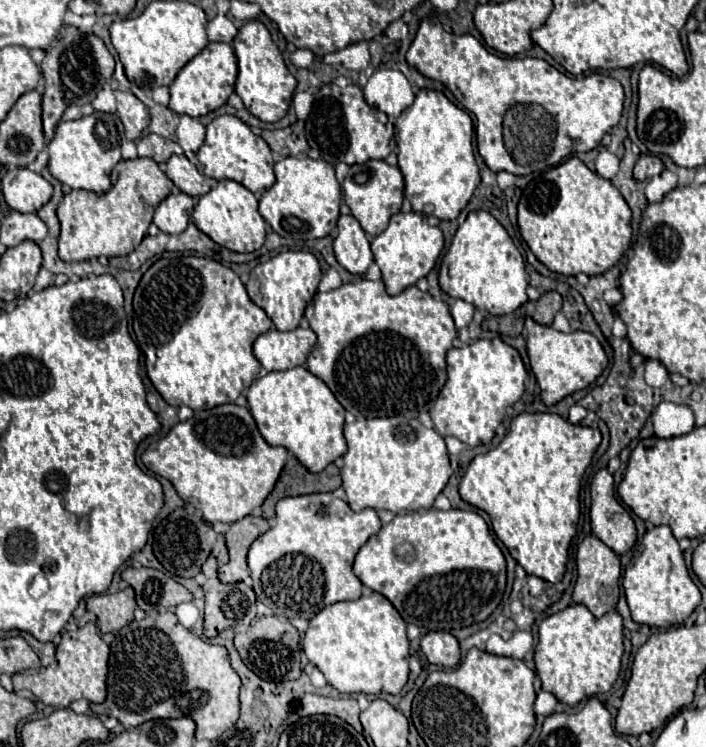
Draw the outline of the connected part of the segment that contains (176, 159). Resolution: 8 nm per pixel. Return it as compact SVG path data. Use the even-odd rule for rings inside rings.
M171 156L165 164L167 178L185 194L189 196L203 196L211 190L213 180L207 178L197 170L195 164L191 164L185 156Z

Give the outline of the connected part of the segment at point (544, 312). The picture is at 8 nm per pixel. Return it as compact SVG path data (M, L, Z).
M545 292L537 302L535 302L535 312L533 312L533 320L545 326L553 324L555 314L561 310L561 296L559 292Z

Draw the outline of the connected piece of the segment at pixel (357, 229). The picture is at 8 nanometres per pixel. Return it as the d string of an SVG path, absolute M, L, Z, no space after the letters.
M341 216L335 238L337 262L351 274L365 274L373 262L369 240L353 216Z

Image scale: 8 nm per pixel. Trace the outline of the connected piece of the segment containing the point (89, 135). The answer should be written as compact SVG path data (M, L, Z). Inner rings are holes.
M93 112L81 120L59 122L53 140L47 144L49 150L49 172L59 182L71 186L73 190L89 190L95 194L107 192L111 186L109 174L113 166L121 160L119 152L119 132L113 118L105 112Z

